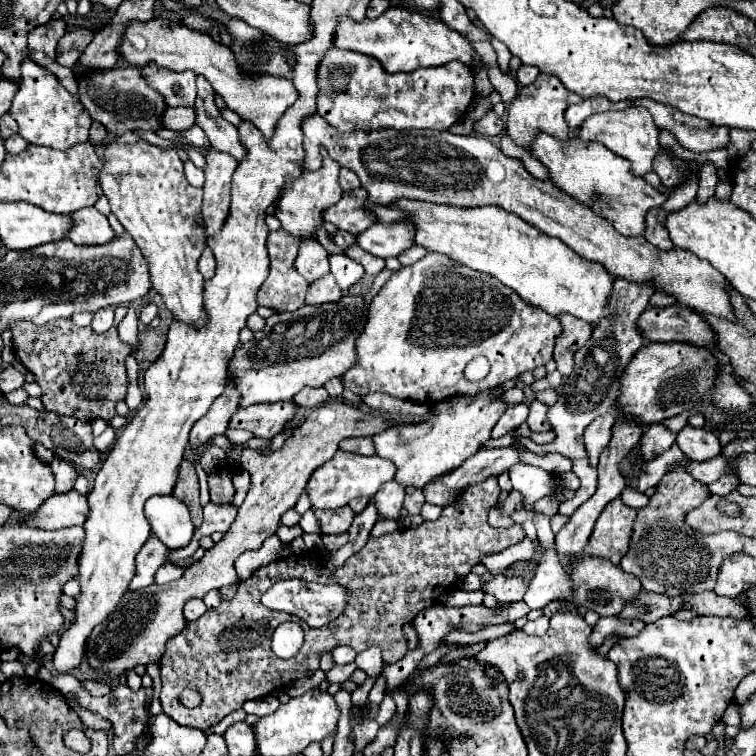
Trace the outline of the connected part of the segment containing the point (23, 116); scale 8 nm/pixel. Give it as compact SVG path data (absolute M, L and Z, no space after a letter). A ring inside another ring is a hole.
M25 58L21 62L21 86L13 98L11 114L19 124L19 134L31 144L67 150L71 144L81 142L81 134L75 134L75 132L81 132L81 102L73 98L57 82L53 74L37 66L31 58ZM51 144L57 144L57 146L51 146Z

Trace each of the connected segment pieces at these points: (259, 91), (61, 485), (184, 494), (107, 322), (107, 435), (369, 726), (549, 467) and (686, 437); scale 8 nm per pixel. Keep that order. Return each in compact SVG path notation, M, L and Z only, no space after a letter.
M153 18L147 22L137 22L137 20L129 22L123 36L123 44L119 46L119 52L133 66L155 62L161 68L165 66L177 72L191 70L195 74L205 76L211 82L213 90L223 96L227 108L241 114L243 120L253 122L263 132L265 138L273 134L277 120L297 100L297 90L289 80L275 78L275 76L257 76L257 78L243 76L241 70L237 68L231 48L217 44L211 40L209 34L189 30L187 26L175 20Z
M53 460L49 466L51 466L53 474L55 474L55 488L57 488L57 492L63 494L63 492L73 490L75 480L79 478L77 468L73 464L65 464L65 460Z
M189 460L181 462L179 478L173 488L173 496L187 504L193 524L199 526L203 520L203 512L201 512L201 504L199 504L199 478L197 478L193 462L189 462Z
M103 308L101 312L93 314L89 328L93 328L93 332L97 332L97 334L107 332L113 326L113 318L115 318L115 308Z
M107 428L101 436L97 436L97 438L93 440L93 444L97 446L99 452L107 452L107 450L111 448L113 440L115 440L115 430L113 430L113 428Z
M363 720L353 727L354 742L357 745L355 752L361 752L377 735L379 725L375 720Z
M529 451L529 454L523 456L525 464L531 464L531 466L537 466L537 468L543 468L551 474L563 474L563 472L571 472L571 460L561 456L561 454L549 454L549 456L537 456L533 452Z
M685 426L677 434L677 446L689 460L711 460L721 454L721 444L713 432L707 428L693 428Z

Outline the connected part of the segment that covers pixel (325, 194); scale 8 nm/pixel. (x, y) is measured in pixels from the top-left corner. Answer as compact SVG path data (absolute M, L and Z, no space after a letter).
M321 152L321 156L323 156L323 168L319 168L317 172L303 170L297 180L291 180L285 186L285 190L283 190L283 194L281 194L279 202L277 202L279 210L275 210L275 216L279 218L283 228L289 234L299 236L301 240L311 238L315 228L319 224L323 224L321 212L325 208L333 206L341 198L341 188L339 188L339 170L341 170L341 166L335 160L329 160L329 156L325 156L325 152Z

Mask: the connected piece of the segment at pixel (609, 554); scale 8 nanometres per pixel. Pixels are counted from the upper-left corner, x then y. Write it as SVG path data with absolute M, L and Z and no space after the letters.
M621 498L611 500L597 518L597 524L583 554L607 558L613 564L619 564L629 548L633 522L635 522L635 510L625 506Z

